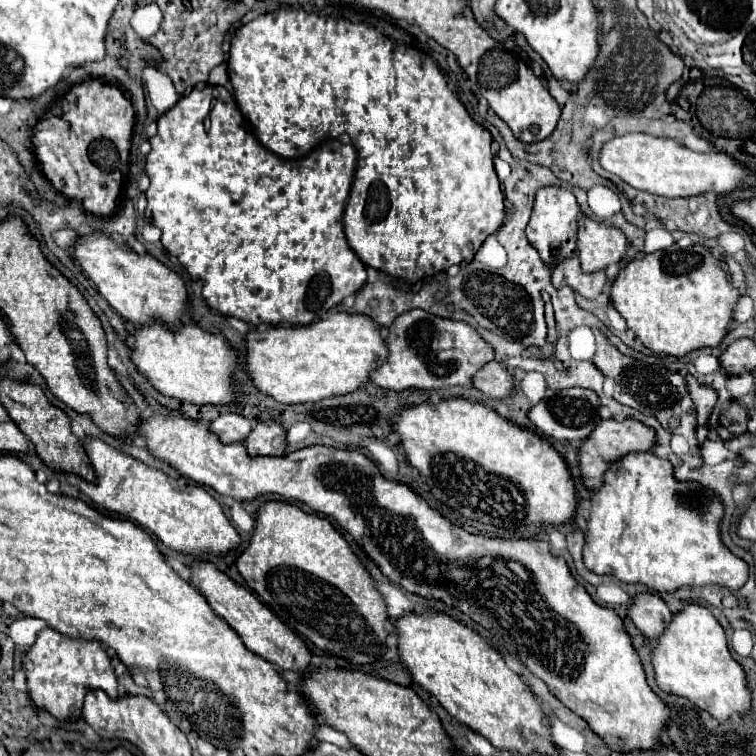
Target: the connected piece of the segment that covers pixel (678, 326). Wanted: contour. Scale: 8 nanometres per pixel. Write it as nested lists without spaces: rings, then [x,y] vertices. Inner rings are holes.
[[[672,245],[664,251],[646,253],[628,261],[610,283],[610,303],[624,317],[628,329],[654,353],[674,357],[718,345],[732,323],[738,297],[738,289],[728,281],[726,265],[702,245],[686,249]]]

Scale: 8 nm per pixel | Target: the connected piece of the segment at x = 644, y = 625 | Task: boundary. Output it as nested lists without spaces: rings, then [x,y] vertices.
[[[654,593],[634,595],[632,603],[628,605],[628,615],[648,639],[656,639],[666,627],[666,619],[672,617],[668,605]]]

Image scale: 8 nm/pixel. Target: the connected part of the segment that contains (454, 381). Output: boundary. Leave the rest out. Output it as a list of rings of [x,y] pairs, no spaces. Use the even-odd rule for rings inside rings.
[[[422,309],[402,313],[386,335],[386,361],[370,373],[370,381],[384,389],[404,391],[410,387],[418,389],[440,389],[448,385],[472,387],[470,377],[494,359],[492,347],[464,321],[450,321],[430,315]]]

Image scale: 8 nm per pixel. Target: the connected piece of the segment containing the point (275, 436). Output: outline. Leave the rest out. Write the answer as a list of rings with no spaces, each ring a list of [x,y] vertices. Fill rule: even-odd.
[[[258,423],[244,441],[250,457],[282,455],[286,447],[286,431],[278,423]]]

